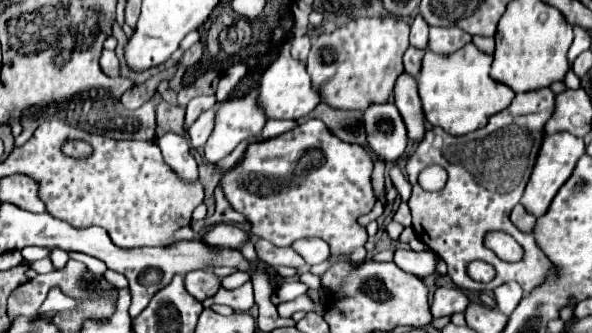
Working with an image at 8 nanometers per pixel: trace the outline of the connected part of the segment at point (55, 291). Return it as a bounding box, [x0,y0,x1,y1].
[34,287,77,317]

